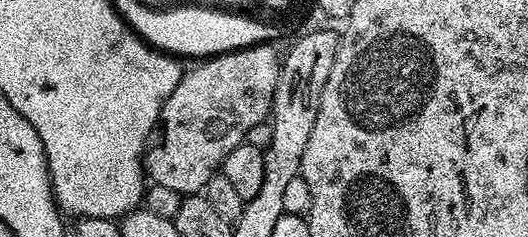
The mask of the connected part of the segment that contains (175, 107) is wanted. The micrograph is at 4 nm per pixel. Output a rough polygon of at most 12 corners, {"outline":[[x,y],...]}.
{"outline":[[271,43],[205,59],[160,111],[151,183],[205,191],[270,116]]}

